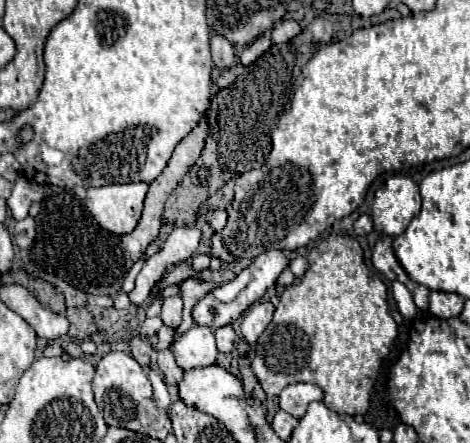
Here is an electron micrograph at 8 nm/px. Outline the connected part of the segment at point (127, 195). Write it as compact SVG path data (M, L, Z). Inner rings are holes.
M143 181L91 187L87 189L85 205L103 229L115 235L125 235L131 233L139 223L147 187L149 185Z

